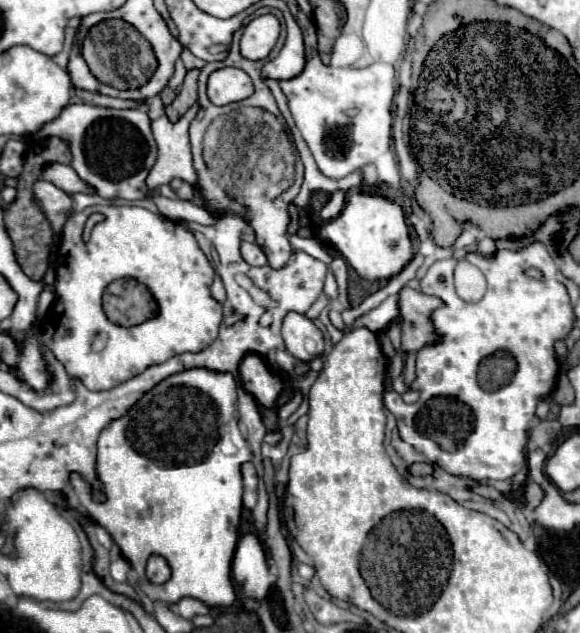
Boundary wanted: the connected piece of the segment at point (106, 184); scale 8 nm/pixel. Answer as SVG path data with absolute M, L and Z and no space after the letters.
M67 104L53 122L45 124L35 134L35 138L39 140L49 136L57 136L69 144L69 150L73 154L71 166L87 184L95 186L99 196L125 198L125 200L147 198L157 204L161 216L173 222L185 222L185 220L193 220L199 224L215 222L213 216L205 212L205 208L197 208L189 200L169 200L161 194L151 196L145 178L157 160L157 144L151 134L151 120L147 112L113 110L113 108L99 108L91 104Z

